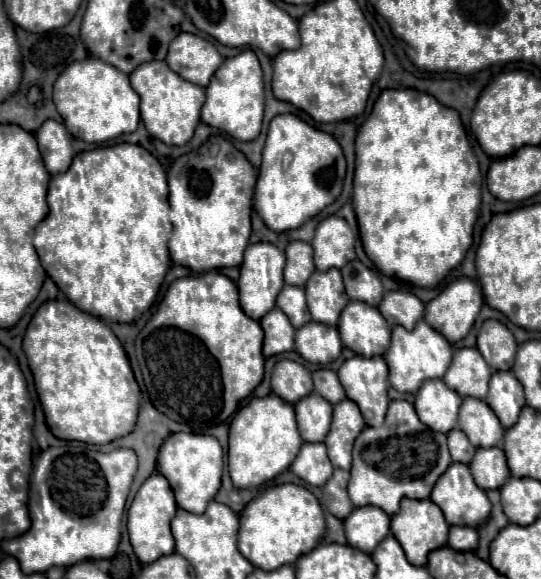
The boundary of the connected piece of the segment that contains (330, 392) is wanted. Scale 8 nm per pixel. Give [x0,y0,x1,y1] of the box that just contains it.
[312,369,346,405]

